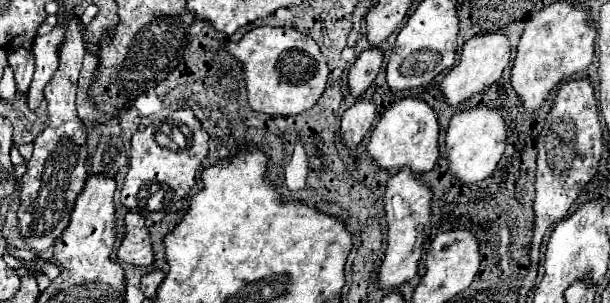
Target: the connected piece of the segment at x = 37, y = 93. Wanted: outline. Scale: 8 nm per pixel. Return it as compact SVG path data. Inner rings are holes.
M58 23L50 33L36 37L32 51L36 59L36 69L34 69L34 79L28 89L28 107L32 111L38 109L40 101L44 99L44 87L50 83L52 75L58 71L60 65L60 45L66 39L66 25Z

